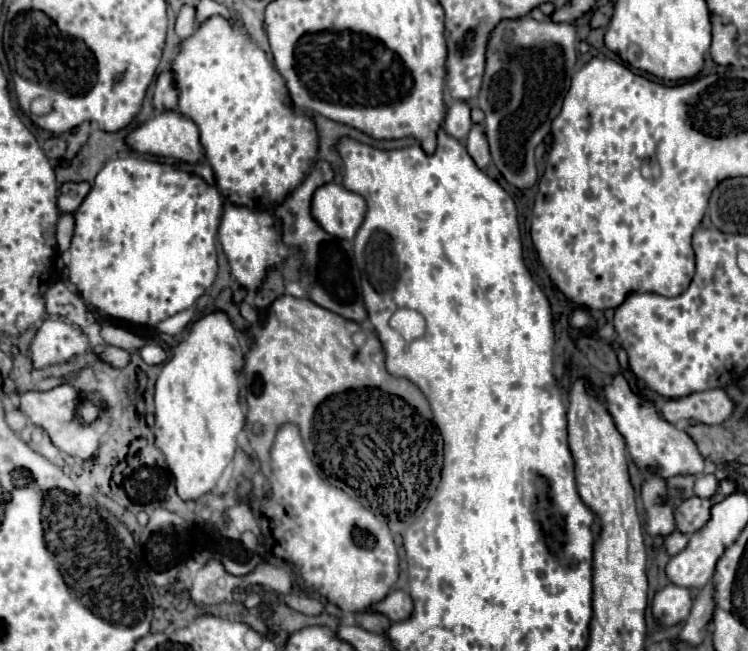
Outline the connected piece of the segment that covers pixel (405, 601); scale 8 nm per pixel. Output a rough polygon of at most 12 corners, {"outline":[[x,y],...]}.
{"outline":[[392,590],[372,608],[392,622],[412,616],[414,602],[406,592]]}

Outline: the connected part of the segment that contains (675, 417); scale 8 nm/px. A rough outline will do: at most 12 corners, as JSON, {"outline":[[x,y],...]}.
{"outline":[[722,388],[668,400],[660,414],[672,424],[722,424],[732,400]]}

